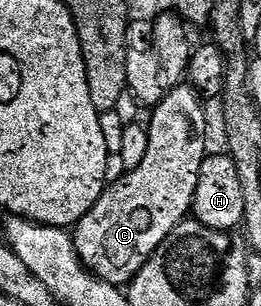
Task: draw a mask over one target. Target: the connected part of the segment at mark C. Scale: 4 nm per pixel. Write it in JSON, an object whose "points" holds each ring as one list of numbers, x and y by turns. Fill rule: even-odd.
{"points":[[180,84,175,86,169,91,164,98,159,101,159,105,154,107,153,113,155,114,149,121,147,126,147,135,149,136,149,148,145,148,145,160,141,160,141,164,137,164,137,168,126,171,122,176,110,183,107,189,103,191,103,195,97,200,97,204,93,204,93,208,89,208,89,212,85,212,85,216,80,222,75,223,73,227,73,237,75,240,75,251,79,254,79,259,83,261,84,266,91,271,92,274,96,274,101,280,105,280,109,284,118,286,120,288,126,287,133,279,141,272,141,268,145,268,145,264,153,256,153,252,157,252,157,248,160,244,166,240,178,226,184,225,185,219,183,218,192,213,191,205,195,199,195,193,197,192,197,180,201,176,201,164,204,158,209,153,209,147,207,147,207,114,203,111,204,99,201,97,198,90,190,84]]}

